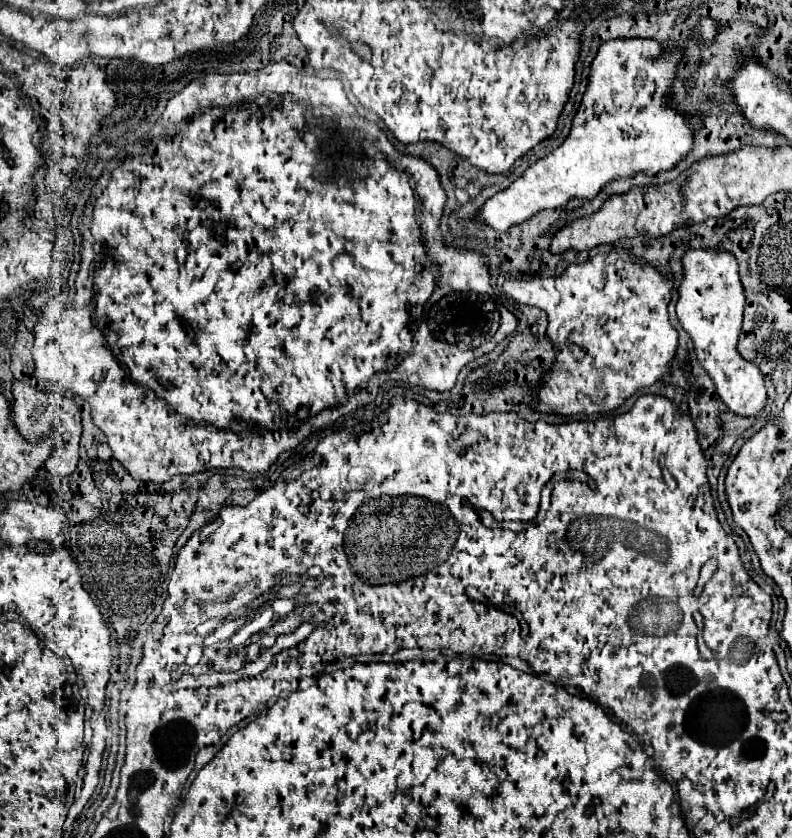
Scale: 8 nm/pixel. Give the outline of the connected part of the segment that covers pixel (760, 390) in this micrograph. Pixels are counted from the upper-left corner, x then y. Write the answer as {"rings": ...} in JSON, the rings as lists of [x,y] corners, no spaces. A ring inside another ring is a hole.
{"rings":[[[698,248],[688,250],[680,262],[684,278],[678,288],[678,320],[690,334],[694,352],[702,368],[714,380],[722,402],[740,416],[756,416],[764,408],[762,394],[766,396],[766,388],[760,370],[744,360],[736,348],[744,312],[744,286],[740,282],[736,256],[728,250]]]}

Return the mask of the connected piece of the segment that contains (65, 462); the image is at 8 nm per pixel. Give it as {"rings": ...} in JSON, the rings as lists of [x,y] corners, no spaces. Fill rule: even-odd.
{"rings":[[[68,442],[66,452],[64,446],[56,446],[56,450],[52,450],[44,466],[54,478],[64,478],[76,470],[76,462],[78,462],[78,444]]]}

